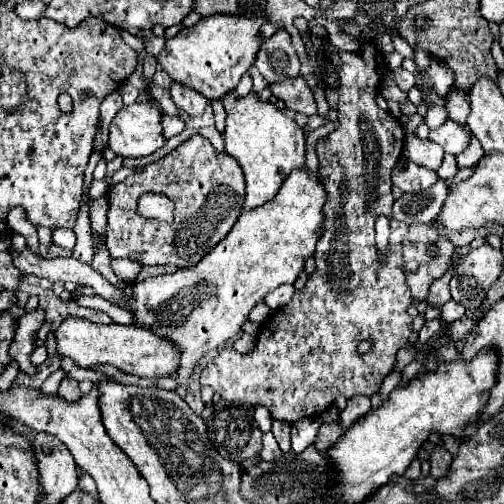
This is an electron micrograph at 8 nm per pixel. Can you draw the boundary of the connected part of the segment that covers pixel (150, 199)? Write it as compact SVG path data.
M146 193L138 201L138 213L144 217L150 217L150 219L172 221L172 211L174 211L172 201L158 193Z

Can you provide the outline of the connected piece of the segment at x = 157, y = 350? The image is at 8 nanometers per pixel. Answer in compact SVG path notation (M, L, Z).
M66 317L62 325L54 331L58 353L70 357L78 367L90 369L98 363L110 363L124 373L146 377L146 379L160 379L160 377L174 377L178 371L180 353L172 341L150 333L144 327L124 327L124 325L96 325L86 319Z

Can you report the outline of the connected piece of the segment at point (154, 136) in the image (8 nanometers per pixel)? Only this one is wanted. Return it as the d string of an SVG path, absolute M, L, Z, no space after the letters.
M140 101L140 103L134 103L130 107L124 107L114 117L114 121L110 125L110 143L108 143L110 149L116 155L122 155L122 157L146 157L146 155L152 155L154 151L158 151L166 143L160 119L162 119L162 109L156 103Z

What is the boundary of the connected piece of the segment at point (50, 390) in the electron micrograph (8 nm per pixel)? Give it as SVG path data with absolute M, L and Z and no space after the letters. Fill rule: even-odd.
M62 370L52 373L40 386L40 390L45 395L57 394L60 382L66 374Z

